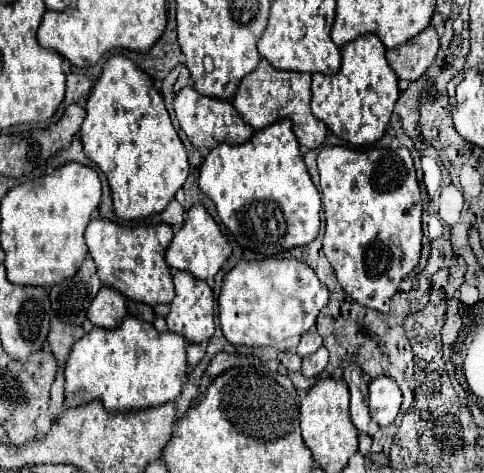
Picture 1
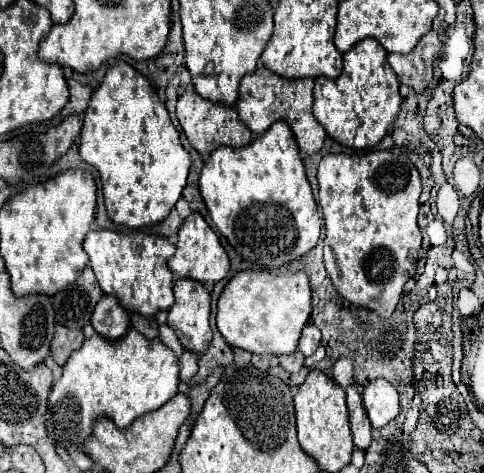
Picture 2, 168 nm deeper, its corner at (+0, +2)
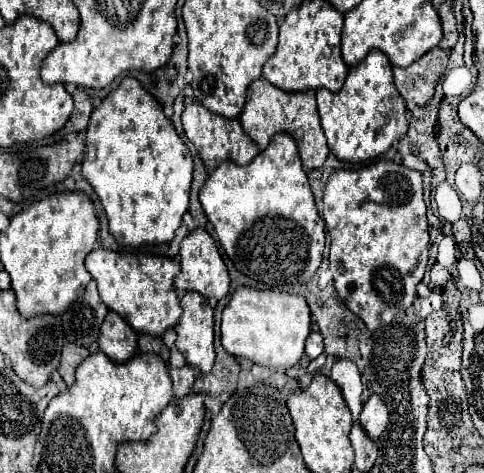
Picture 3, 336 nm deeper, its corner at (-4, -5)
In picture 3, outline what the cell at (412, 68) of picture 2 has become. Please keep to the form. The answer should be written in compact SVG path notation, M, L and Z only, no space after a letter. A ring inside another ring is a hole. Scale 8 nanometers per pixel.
M435 47L429 53L425 53L421 59L417 59L407 69L395 67L395 87L401 93L401 97L415 105L427 105L429 99L435 93L435 87L439 79L443 77L447 69L449 57L443 49Z

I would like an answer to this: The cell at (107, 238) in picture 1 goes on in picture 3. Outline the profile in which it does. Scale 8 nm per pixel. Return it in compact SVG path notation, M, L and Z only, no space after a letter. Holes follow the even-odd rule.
M95 249L87 255L85 267L97 281L103 303L127 319L127 323L143 335L163 335L175 327L181 319L179 295L173 287L173 279L179 273L179 265L169 257L155 257L143 253L115 253L109 249Z

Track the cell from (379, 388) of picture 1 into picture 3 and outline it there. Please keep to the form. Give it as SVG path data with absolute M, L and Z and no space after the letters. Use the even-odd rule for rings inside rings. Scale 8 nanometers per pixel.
M371 395L369 401L363 405L363 411L359 415L359 425L363 427L367 437L375 441L385 431L387 421L389 421L389 411L385 403L381 401L379 395Z

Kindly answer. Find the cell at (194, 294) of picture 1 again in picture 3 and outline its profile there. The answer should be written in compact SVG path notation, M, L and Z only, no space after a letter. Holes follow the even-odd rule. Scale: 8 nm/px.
M195 291L181 297L183 317L177 323L177 349L187 363L201 373L209 373L215 361L213 349L213 309L207 299Z

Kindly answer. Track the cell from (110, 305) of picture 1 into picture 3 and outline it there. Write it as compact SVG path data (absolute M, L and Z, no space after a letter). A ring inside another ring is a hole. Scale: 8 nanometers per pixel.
M113 311L107 313L101 335L97 339L101 351L115 363L125 363L137 353L137 337L125 319L119 319Z

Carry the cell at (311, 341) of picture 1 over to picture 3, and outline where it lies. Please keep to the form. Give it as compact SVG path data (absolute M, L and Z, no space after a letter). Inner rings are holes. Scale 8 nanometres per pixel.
M313 331L309 337L307 337L307 343L305 343L305 355L309 359L315 359L317 355L323 353L323 335L319 331Z

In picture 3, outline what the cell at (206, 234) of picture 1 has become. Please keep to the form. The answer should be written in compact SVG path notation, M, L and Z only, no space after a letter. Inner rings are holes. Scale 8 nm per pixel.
M195 229L181 241L179 257L181 257L181 261L179 261L181 273L175 277L177 291L197 291L205 299L217 299L217 301L229 293L227 267L219 255L219 249L217 249L213 237L205 229Z

